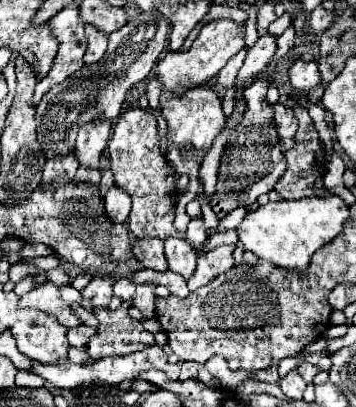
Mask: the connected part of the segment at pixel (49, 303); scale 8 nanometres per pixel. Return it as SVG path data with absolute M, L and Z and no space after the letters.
M43 283L43 285L35 287L25 297L19 299L19 305L33 307L33 309L39 309L43 313L51 313L67 329L81 325L81 321L73 315L69 305L59 299L59 287L53 285L53 283Z

